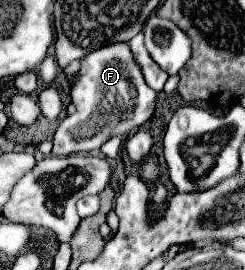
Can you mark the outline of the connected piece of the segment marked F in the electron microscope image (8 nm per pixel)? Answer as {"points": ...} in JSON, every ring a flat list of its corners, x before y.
{"points":[[111,44,93,50,83,60,71,88,71,100,77,106,77,114,59,124,53,138,53,154,69,156,75,152,99,150,111,136,127,134,131,128,147,122,155,112,155,98,157,92,145,84,129,44]]}

